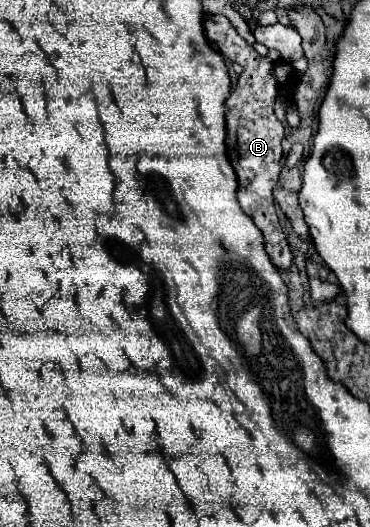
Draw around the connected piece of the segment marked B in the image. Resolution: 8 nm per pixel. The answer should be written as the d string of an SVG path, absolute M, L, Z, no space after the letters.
M205 16L205 34L211 46L221 52L225 58L237 62L243 66L243 72L239 76L239 82L231 96L227 98L227 152L231 166L235 168L237 180L239 180L239 192L237 200L247 216L255 222L255 226L263 232L265 238L265 250L273 262L275 268L289 272L293 264L291 248L285 240L283 228L277 218L275 202L273 202L273 188L281 174L281 160L283 160L283 148L281 140L285 138L285 124L275 116L275 98L277 98L277 80L273 78L273 62L269 58L263 58L255 52L253 46L249 46L235 30L235 26L225 16Z

